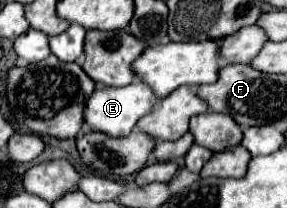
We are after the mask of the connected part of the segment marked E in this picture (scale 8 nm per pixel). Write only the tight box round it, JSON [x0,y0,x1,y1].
[84,81,158,137]

